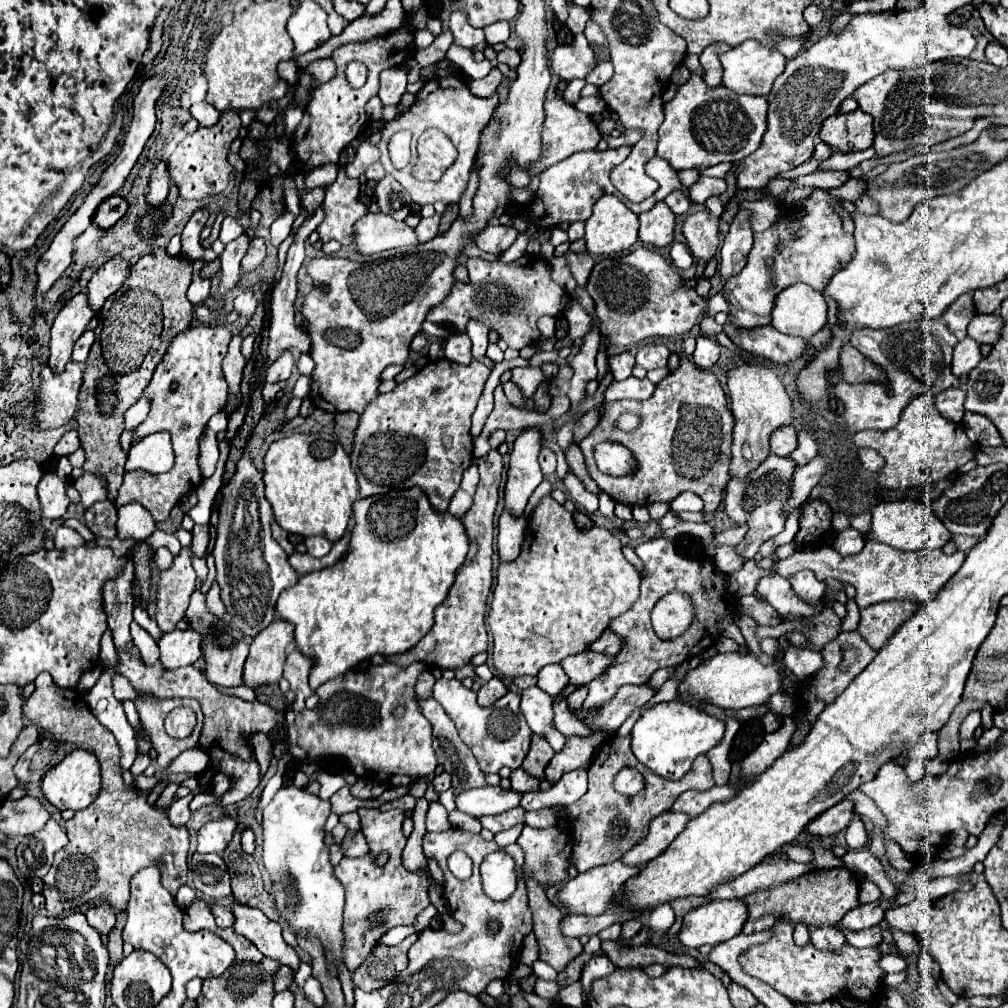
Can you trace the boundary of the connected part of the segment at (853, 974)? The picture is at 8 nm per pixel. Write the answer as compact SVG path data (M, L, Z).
M776 922L774 936L766 944L752 946L740 956L740 966L746 974L770 984L776 992L784 994L792 1002L810 1004L830 1000L836 992L852 994L858 1002L874 1002L882 994L884 972L878 968L880 950L876 948L852 948L846 944L838 954L828 954L812 948L812 944L796 946L792 940L792 924Z

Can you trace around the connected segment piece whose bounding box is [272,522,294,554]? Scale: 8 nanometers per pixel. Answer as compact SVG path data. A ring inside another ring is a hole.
M272 522L272 536L274 536L274 540L288 552L288 554L292 554L292 550L294 550L294 546L288 542L288 534L276 524L276 522Z

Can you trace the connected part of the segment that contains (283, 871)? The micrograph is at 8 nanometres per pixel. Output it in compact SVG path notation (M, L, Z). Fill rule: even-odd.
M282 786L274 800L262 812L264 868L270 874L270 894L276 900L276 916L290 924L292 932L306 930L308 938L320 940L328 972L338 978L338 964L344 964L344 886L334 874L330 850L324 844L324 824L330 814L330 802L310 794L304 788Z

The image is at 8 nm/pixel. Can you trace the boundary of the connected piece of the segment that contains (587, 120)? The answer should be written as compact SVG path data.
M554 98L554 100L546 100L544 102L544 110L546 110L546 120L544 120L544 130L542 130L542 156L540 160L530 168L530 176L540 174L542 170L546 170L548 166L572 156L574 152L580 150L594 150L602 138L602 134L598 132L598 128L594 126L592 118L578 112L572 104L564 102L562 98Z

